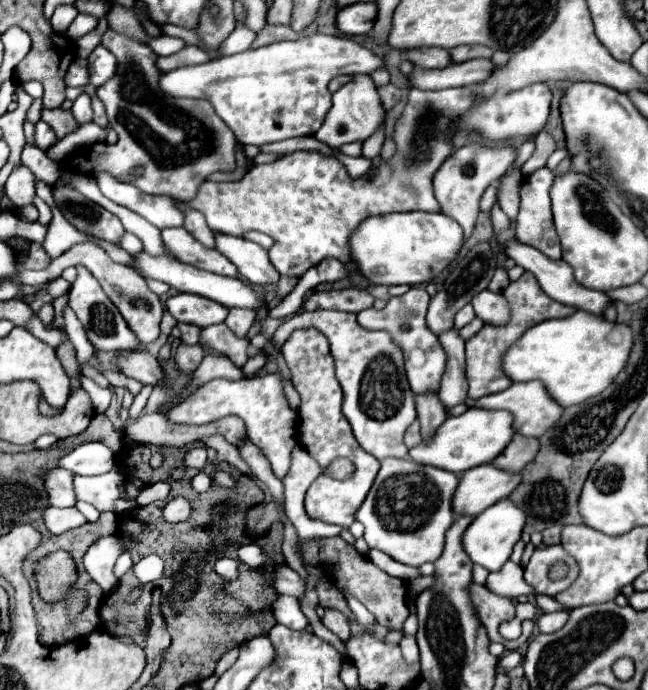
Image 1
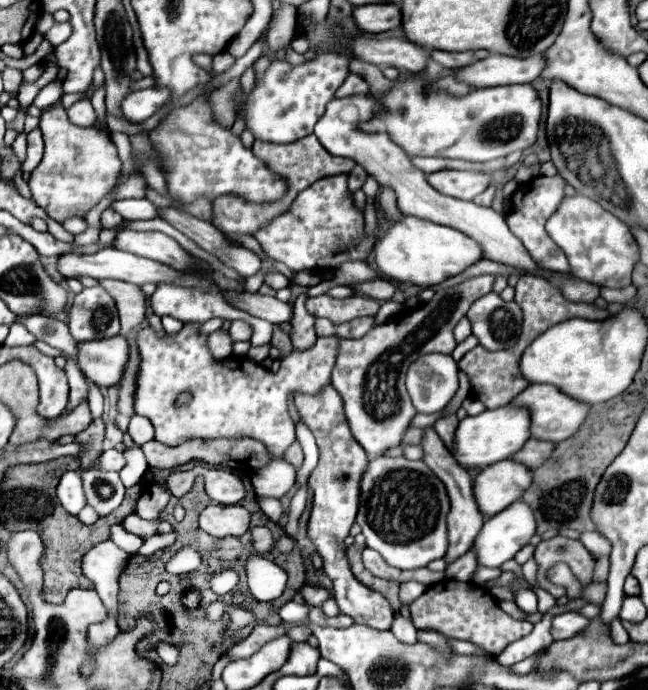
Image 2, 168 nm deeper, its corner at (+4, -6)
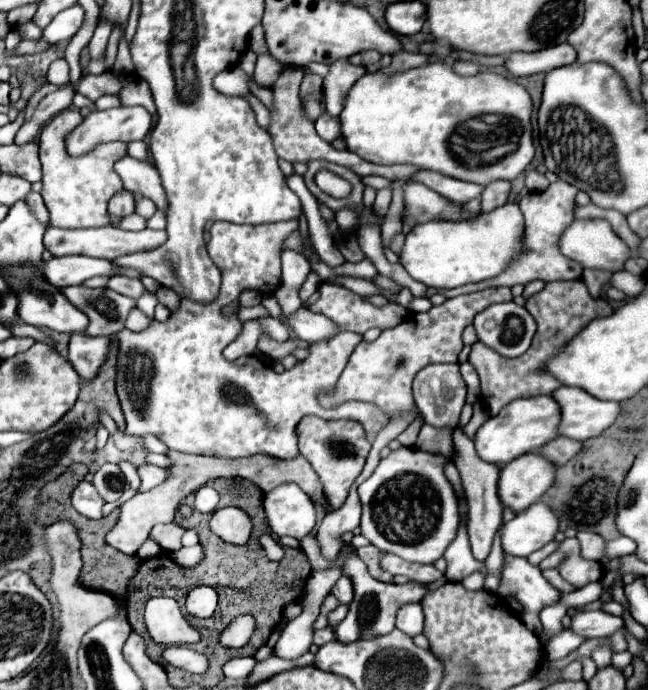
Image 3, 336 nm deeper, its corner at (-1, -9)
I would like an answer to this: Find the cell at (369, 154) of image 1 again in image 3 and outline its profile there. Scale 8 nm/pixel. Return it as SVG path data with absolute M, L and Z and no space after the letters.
M383 188L383 190L379 190L377 192L377 200L375 200L375 212L379 212L381 216L387 212L387 208L389 208L389 202L391 202L391 190L387 190L387 188Z

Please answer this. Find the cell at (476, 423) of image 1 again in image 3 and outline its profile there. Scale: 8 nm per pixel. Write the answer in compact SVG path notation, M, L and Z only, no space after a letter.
M537 396L537 398L521 398L507 404L497 416L491 416L477 432L475 432L475 450L477 456L485 462L501 462L507 464L517 456L527 452L539 450L545 442L553 440L557 434L559 424L559 406L551 396Z

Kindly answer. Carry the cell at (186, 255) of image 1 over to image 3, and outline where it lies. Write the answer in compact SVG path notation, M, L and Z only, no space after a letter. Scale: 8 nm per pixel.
M49 226L45 236L43 236L43 244L53 256L85 254L85 256L109 258L109 260L115 260L115 258L125 256L125 254L133 254L133 252L145 252L145 250L159 248L161 244L165 244L165 240L167 240L165 230L149 230L149 228L145 228L141 232L125 232L125 230L119 230L119 228L113 228L113 226L89 228L89 230L61 230L61 228Z

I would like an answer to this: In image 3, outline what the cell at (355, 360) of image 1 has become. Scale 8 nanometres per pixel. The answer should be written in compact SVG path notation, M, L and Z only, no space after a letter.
M505 286L485 288L479 292L463 294L445 300L441 306L433 306L423 314L409 314L399 326L383 330L375 342L359 342L331 394L321 394L321 404L325 408L335 408L345 400L373 402L389 418L395 414L405 414L415 410L415 400L411 394L411 382L415 374L433 362L457 362L457 354L463 348L461 332L469 326L477 312L485 310L495 302L509 302L511 290Z

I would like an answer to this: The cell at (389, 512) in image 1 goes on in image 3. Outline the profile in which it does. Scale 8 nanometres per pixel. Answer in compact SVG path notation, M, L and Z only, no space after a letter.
M399 448L379 462L375 472L359 486L363 504L361 534L379 550L393 552L407 562L435 564L455 540L459 528L457 498L451 482L443 474L447 458Z

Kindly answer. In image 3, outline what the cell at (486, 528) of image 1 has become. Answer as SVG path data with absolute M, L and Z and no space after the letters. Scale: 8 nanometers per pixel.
M535 502L501 526L501 546L509 556L529 556L557 534L557 516L547 504Z

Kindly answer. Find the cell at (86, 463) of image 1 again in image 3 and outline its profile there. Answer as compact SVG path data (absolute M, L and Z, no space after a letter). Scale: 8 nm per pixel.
M151 464L139 466L139 468L137 468L137 472L139 472L139 476L141 476L141 486L139 486L139 490L141 490L141 492L151 490L153 486L161 484L161 482L167 478L167 470L165 470L165 468L151 466Z

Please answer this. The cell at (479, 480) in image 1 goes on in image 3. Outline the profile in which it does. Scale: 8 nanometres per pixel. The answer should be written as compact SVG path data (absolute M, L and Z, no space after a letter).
M537 452L519 456L517 460L505 464L497 482L501 504L511 508L515 514L529 508L543 496L549 484L553 484L553 472L555 466Z

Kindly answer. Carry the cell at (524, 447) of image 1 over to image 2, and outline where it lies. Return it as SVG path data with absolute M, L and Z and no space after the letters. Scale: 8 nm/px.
M532 437L532 439L528 439L528 443L512 459L524 463L528 469L536 469L552 455L554 447L556 445L550 443L550 441L540 441L540 439Z

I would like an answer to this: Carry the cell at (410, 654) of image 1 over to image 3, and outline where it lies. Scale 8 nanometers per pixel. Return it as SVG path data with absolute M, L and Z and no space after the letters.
M405 604L397 612L397 628L407 636L417 636L423 630L423 612L421 604Z

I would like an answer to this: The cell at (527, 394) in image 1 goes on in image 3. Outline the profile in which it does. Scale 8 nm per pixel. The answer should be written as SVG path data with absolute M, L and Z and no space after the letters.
M561 386L551 396L561 408L559 434L579 442L599 436L619 414L617 402L597 400L581 388Z

